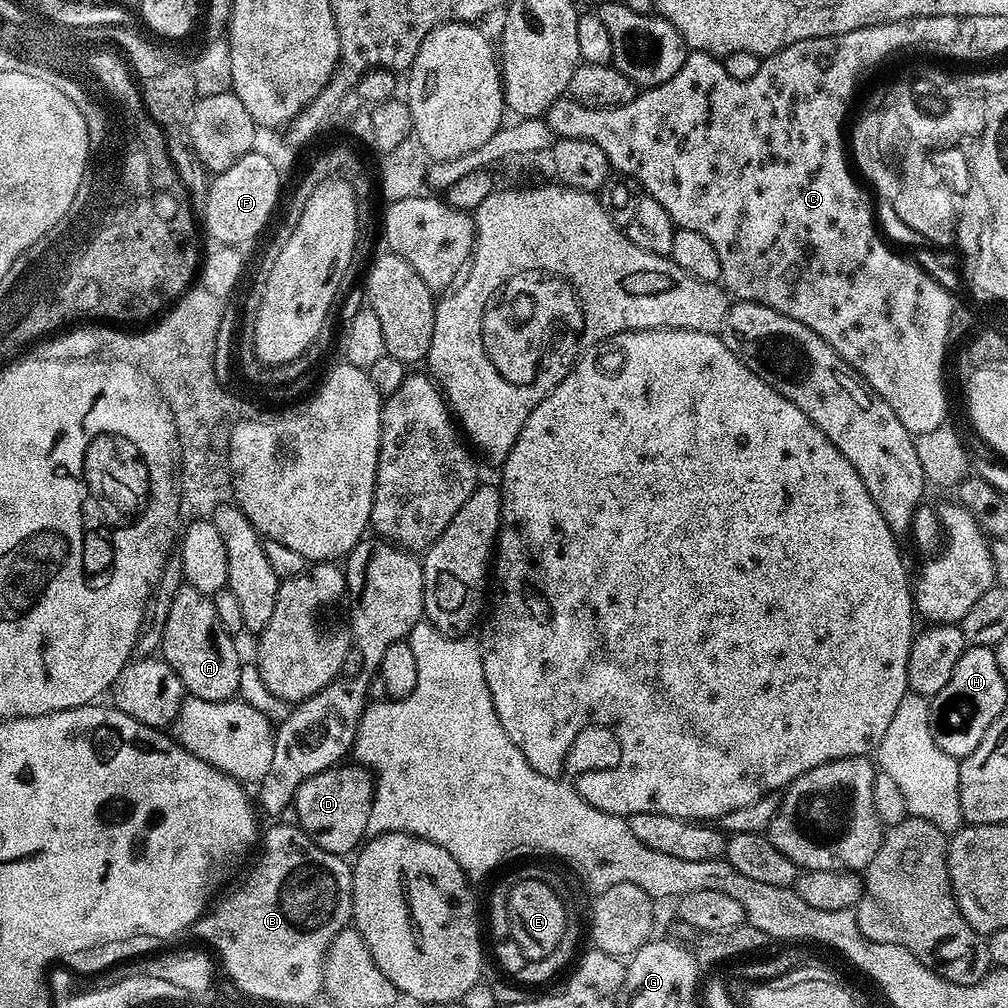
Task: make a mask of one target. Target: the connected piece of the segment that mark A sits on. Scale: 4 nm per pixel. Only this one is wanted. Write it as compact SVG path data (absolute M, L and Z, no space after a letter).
M187 586L181 588L181 592L172 600L168 621L162 624L163 659L167 660L178 678L182 678L184 691L189 697L205 699L210 703L235 701L240 690L240 652L234 645L228 644L227 635L220 633L215 603L198 590Z

